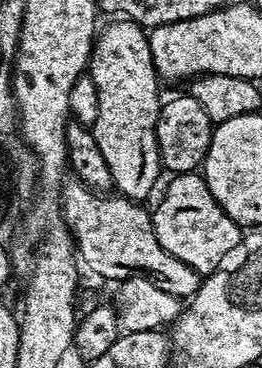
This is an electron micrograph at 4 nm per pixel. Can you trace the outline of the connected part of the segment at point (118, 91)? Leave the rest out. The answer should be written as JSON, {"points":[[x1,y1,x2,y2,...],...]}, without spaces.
{"points":[[119,18,107,29,98,33,91,50,89,75,93,78,93,86,97,86,97,122,93,126,95,141,101,150,101,158,105,158,105,166,109,166,109,174,114,191,126,196,134,202,146,201,151,187,159,180,161,165,157,150,157,118,161,107,159,87,161,81,153,66,151,41,148,33,140,25,126,18]]}

